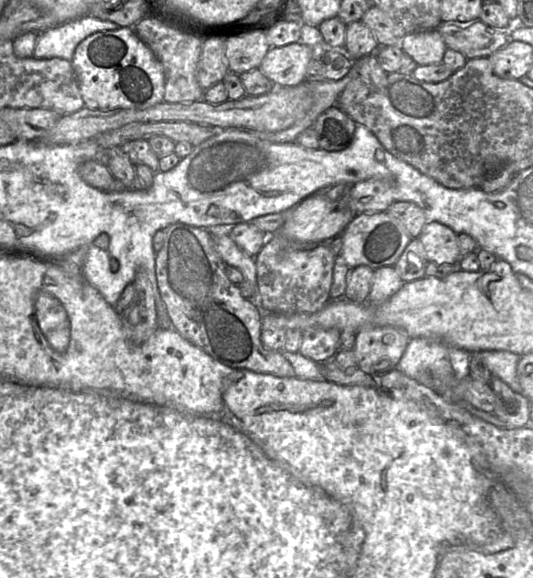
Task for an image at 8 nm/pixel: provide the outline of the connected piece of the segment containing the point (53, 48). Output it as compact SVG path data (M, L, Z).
M92 16L69 20L38 33L33 57L37 59L61 58L71 61L76 47L86 37L100 31L117 30L116 23Z

